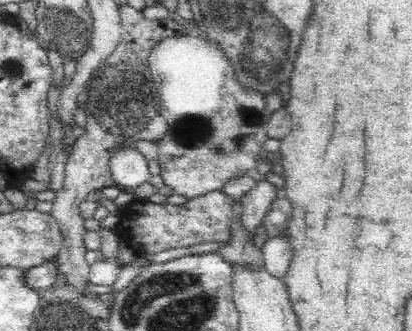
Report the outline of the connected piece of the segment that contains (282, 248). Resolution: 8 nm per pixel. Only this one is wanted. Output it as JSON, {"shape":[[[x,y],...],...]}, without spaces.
{"shape":[[[287,234],[268,239],[262,247],[262,254],[265,270],[284,281],[293,255],[293,248]]]}

